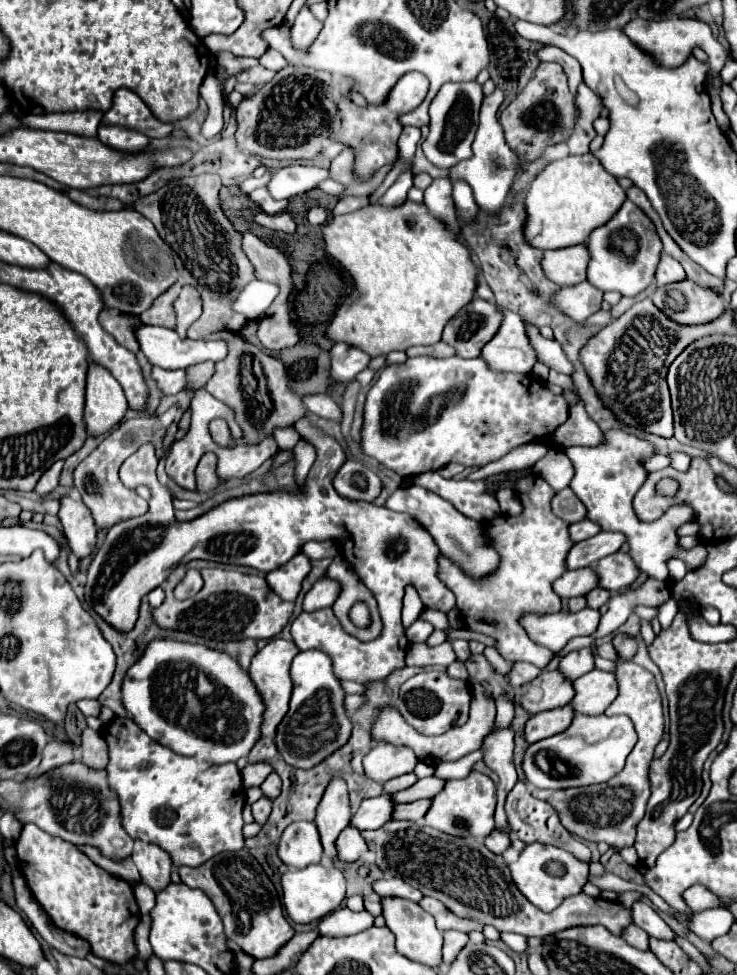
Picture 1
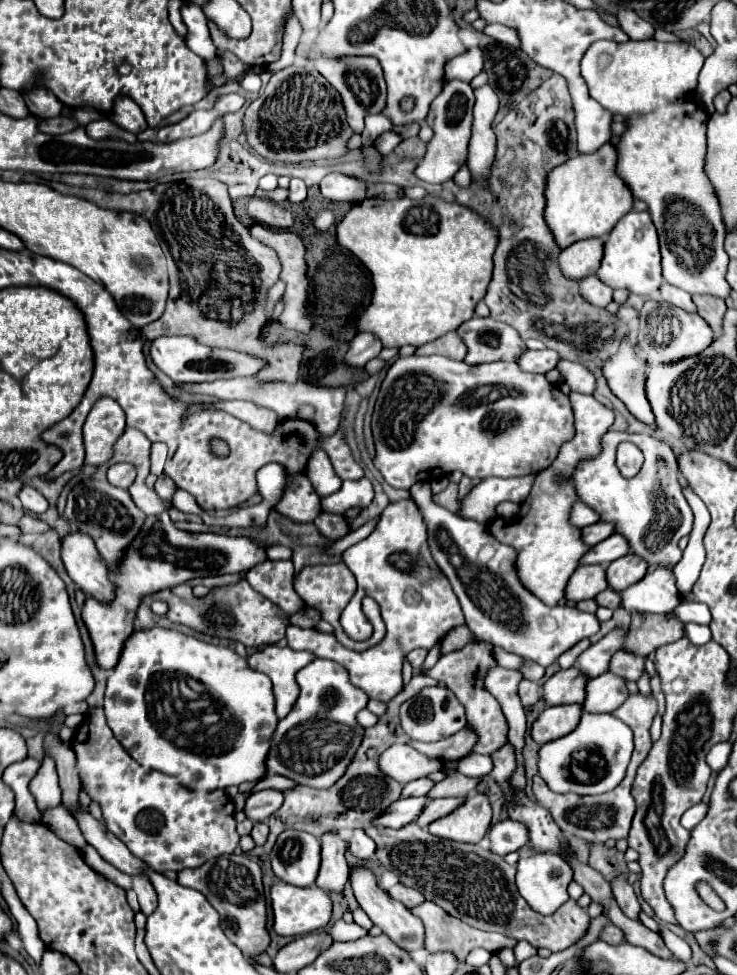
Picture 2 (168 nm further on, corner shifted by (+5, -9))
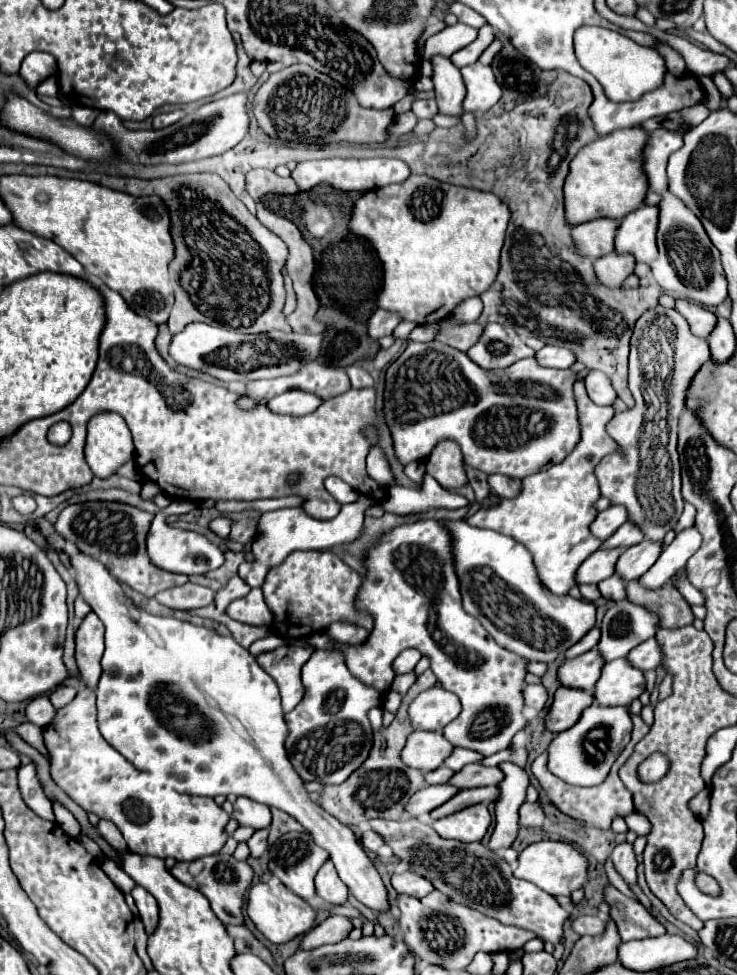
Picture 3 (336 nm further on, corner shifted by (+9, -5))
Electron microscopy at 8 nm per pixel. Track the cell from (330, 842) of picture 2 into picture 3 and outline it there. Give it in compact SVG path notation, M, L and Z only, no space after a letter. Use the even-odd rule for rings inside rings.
M325 861L325 865L319 869L317 877L315 877L315 887L317 887L317 895L333 905L345 905L347 903L347 895L349 889L345 887L345 883L339 879L333 861Z

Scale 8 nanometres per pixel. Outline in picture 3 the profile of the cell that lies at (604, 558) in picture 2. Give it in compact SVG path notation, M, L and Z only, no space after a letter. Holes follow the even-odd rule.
M627 521L625 525L621 525L609 539L605 539L605 543L601 545L601 549L615 549L615 547L621 547L621 549L627 549L631 545L637 545L643 541L643 533L639 531L637 525L633 525L631 521Z

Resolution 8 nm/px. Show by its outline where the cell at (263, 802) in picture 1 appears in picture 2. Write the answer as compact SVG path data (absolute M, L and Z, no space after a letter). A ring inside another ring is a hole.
M255 823L253 825L253 831L251 831L251 837L255 841L255 845L263 845L267 841L267 835L269 835L269 829L267 829L267 823Z

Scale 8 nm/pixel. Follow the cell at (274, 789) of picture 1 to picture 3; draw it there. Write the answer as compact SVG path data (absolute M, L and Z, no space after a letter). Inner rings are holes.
M237 797L237 801L233 803L233 809L235 809L233 817L239 821L239 825L263 829L263 827L269 827L271 823L271 809L257 801L249 801L247 797Z

